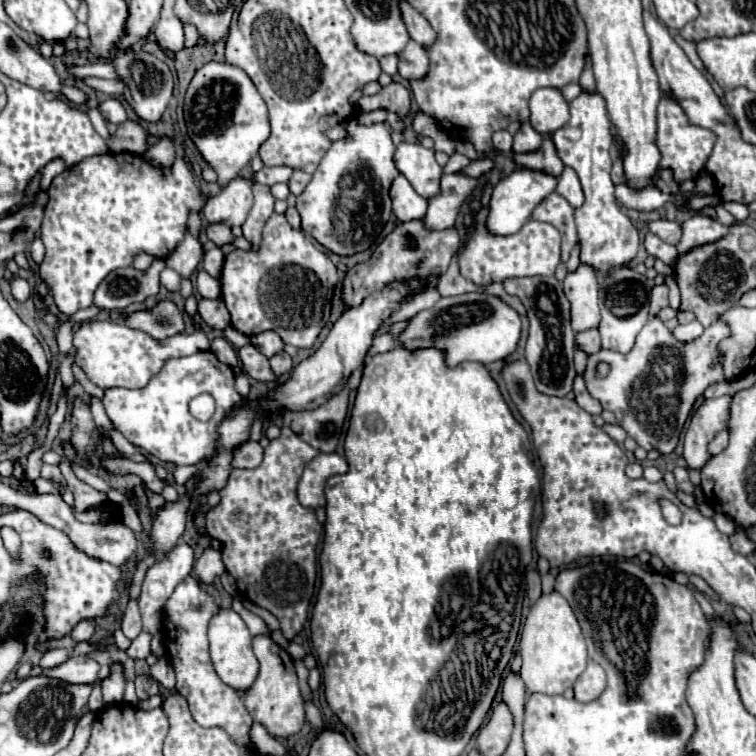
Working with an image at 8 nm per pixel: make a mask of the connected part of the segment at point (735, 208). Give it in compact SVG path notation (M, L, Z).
M728 201L728 203L722 203L722 205L724 205L724 209L726 209L728 213L732 213L732 215L734 215L734 219L736 219L738 223L746 221L746 219L748 219L748 215L750 215L748 207L746 207L746 205L742 205L742 203L734 203L734 201Z

